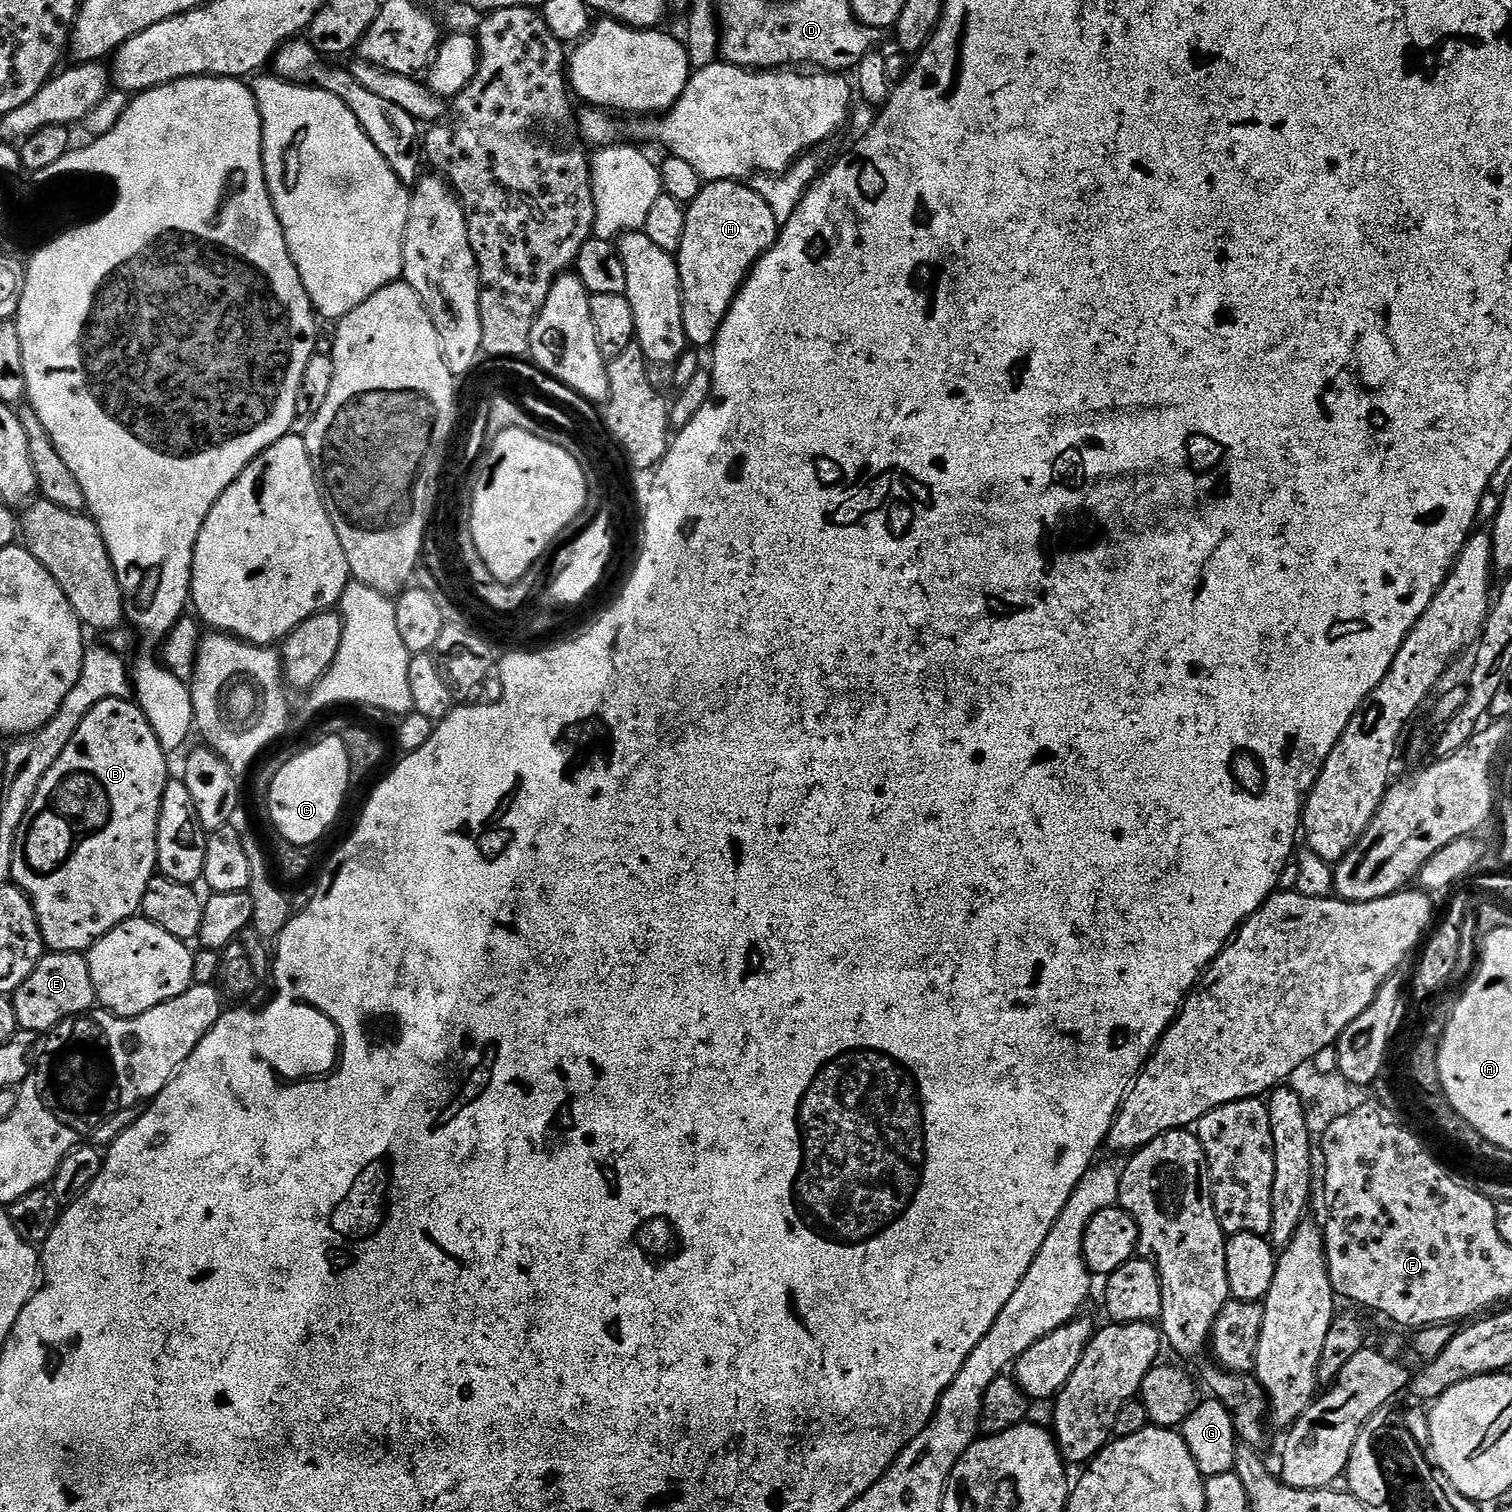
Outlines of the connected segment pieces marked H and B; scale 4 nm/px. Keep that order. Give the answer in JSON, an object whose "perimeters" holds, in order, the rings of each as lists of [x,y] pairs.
{"perimeters":[[[[714,180],[705,183],[704,189],[698,194],[698,198],[694,198],[692,204],[686,208],[686,230],[682,230],[682,246],[674,254],[676,257],[676,265],[678,266],[678,278],[680,279],[680,293],[682,294],[682,322],[686,330],[686,338],[689,345],[693,349],[705,348],[711,349],[716,342],[716,335],[722,326],[722,322],[726,318],[726,314],[732,309],[732,304],[736,301],[736,296],[740,292],[740,288],[744,285],[744,279],[748,277],[753,266],[760,257],[766,255],[776,244],[778,235],[778,225],[775,222],[774,212],[770,206],[754,191],[747,183],[738,180]]],[[[131,699],[103,700],[82,718],[82,726],[74,730],[74,738],[70,738],[70,746],[62,750],[58,762],[50,766],[46,778],[42,778],[42,786],[38,786],[38,794],[34,794],[34,802],[30,802],[30,810],[26,810],[26,818],[18,826],[18,834],[14,838],[14,858],[12,859],[11,883],[21,888],[34,906],[34,914],[38,918],[40,933],[44,939],[45,949],[54,952],[87,953],[107,932],[114,930],[122,922],[133,919],[140,912],[142,894],[146,894],[146,886],[150,886],[152,877],[157,875],[156,867],[156,835],[160,821],[162,794],[166,790],[170,773],[168,760],[163,746],[158,742],[146,714],[139,704]]]]}

